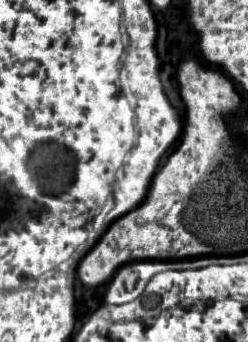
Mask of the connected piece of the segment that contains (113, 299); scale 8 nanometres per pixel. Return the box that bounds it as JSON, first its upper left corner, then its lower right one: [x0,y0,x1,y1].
[104,257,206,305]

